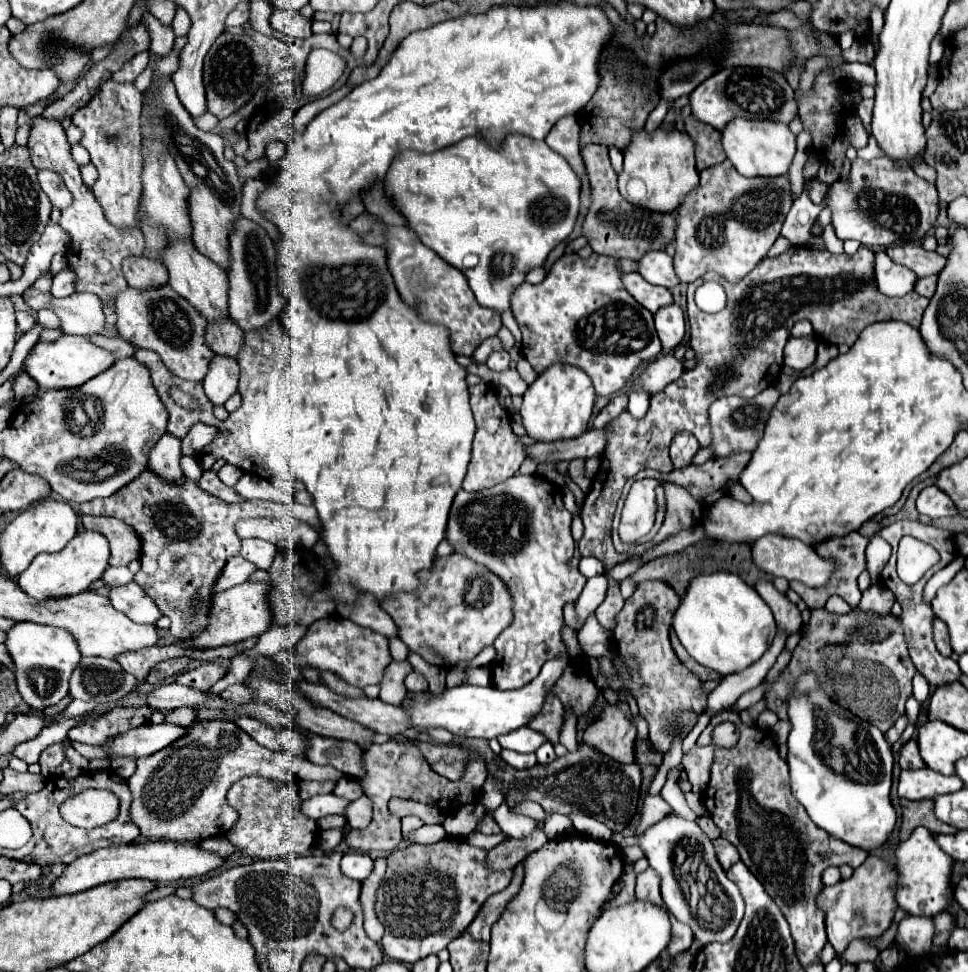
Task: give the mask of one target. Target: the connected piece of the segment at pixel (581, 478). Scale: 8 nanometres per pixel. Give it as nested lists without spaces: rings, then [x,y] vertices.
[[[579,458],[579,460],[571,460],[571,464],[569,464],[569,476],[571,476],[571,480],[573,480],[585,494],[591,490],[591,480],[585,476],[585,464],[583,464],[581,458]]]

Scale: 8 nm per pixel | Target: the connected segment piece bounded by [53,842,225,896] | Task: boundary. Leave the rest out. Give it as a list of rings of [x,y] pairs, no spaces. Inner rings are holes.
[[[139,842],[139,844],[127,844],[127,846],[111,846],[97,850],[93,854],[87,854],[79,858],[77,862],[71,862],[63,876],[57,878],[53,884],[53,894],[75,894],[81,890],[89,890],[99,884],[115,882],[115,880],[127,880],[127,878],[145,878],[145,880],[179,880],[179,878],[195,878],[213,872],[215,868],[223,866],[225,858],[203,852],[197,846],[189,844],[177,844],[177,842]]]

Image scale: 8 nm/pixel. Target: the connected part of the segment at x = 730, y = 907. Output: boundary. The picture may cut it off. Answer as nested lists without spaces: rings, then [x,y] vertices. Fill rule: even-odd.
[[[671,812],[657,824],[649,826],[639,836],[624,837],[621,833],[614,833],[611,842],[624,849],[637,844],[649,866],[661,878],[661,894],[665,906],[675,914],[677,920],[683,920],[691,926],[695,938],[705,946],[709,942],[727,942],[737,932],[737,926],[743,918],[743,898],[739,888],[725,876],[723,868],[715,860],[715,850],[711,840],[703,834],[697,822],[689,822],[679,814]],[[691,886],[699,886],[699,902],[697,906],[691,904]]]

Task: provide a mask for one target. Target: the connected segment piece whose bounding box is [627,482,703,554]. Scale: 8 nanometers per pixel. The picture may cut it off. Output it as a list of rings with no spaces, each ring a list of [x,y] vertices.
[[[668,482],[667,485],[664,486],[664,490],[667,504],[667,516],[665,516],[661,530],[657,532],[657,536],[653,538],[653,542],[635,546],[635,548],[629,550],[627,554],[641,554],[641,552],[645,552],[647,548],[659,544],[661,540],[673,536],[677,530],[699,524],[699,520],[701,520],[701,516],[703,516],[703,506],[701,506],[683,486]]]

